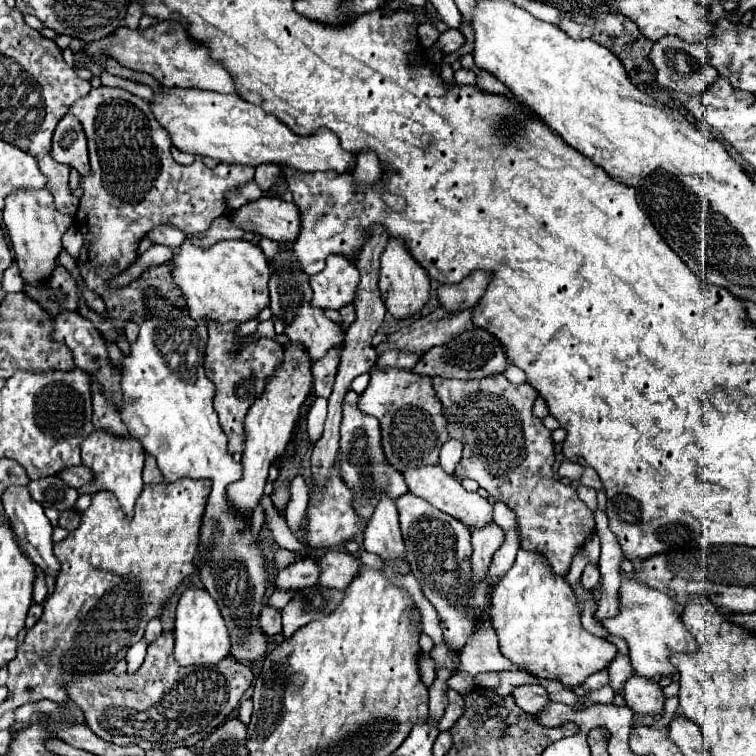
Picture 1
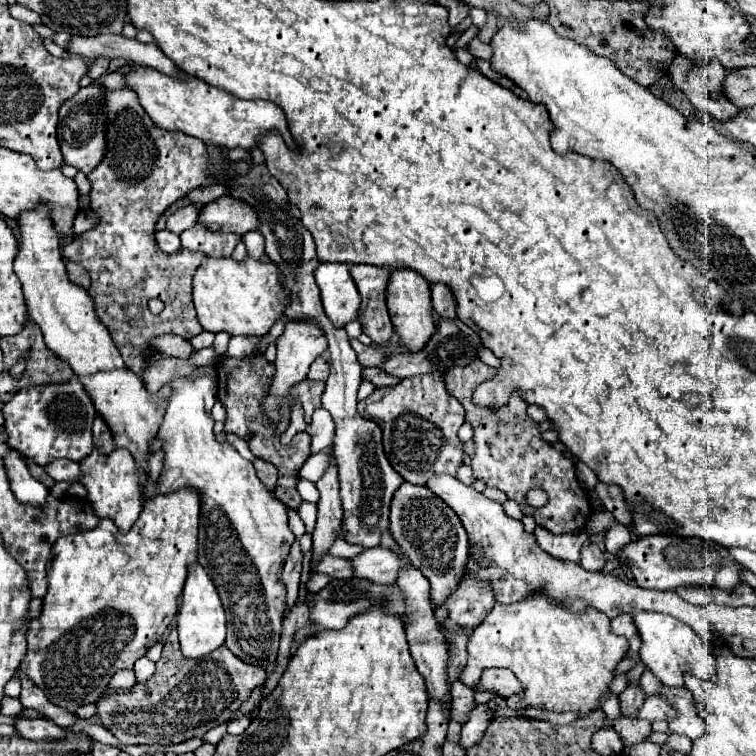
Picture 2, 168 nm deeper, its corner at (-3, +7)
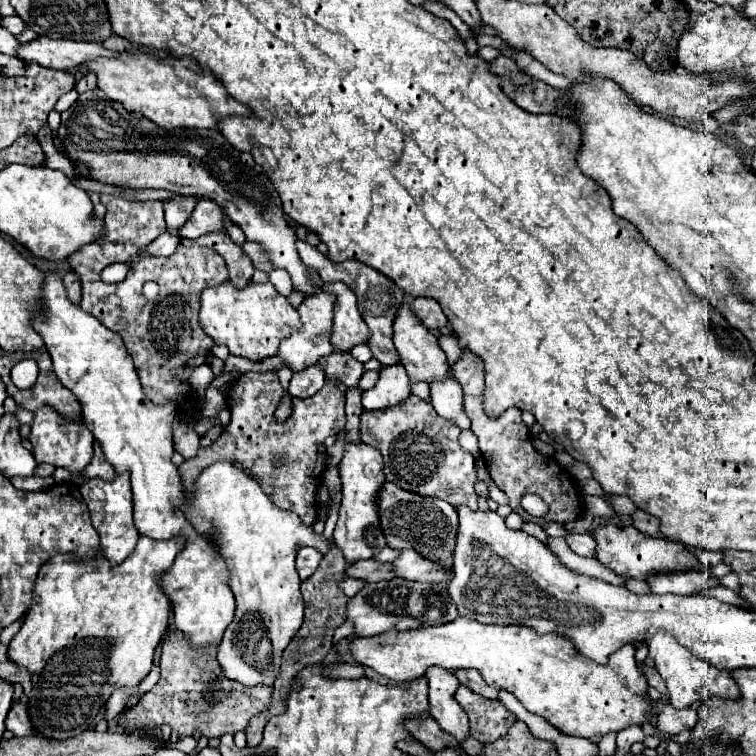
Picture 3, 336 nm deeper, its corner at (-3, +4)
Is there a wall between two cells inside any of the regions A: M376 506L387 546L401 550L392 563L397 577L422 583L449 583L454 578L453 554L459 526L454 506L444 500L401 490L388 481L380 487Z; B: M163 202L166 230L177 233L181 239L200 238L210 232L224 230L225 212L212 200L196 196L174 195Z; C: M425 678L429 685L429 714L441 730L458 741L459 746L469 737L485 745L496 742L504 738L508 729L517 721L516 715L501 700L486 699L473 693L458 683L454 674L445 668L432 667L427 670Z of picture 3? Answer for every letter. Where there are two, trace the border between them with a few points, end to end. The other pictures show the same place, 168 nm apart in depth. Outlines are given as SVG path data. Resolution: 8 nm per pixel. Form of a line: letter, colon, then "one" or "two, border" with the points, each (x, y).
A: two, border (401, 551), (406, 548), (413, 548), (429, 559), (441, 564), (452, 565)
B: two, border (201, 199), (194, 206), (191, 214), (177, 232)
C: two, border (460, 684), (455, 690), (454, 697), (467, 716), (471, 736)

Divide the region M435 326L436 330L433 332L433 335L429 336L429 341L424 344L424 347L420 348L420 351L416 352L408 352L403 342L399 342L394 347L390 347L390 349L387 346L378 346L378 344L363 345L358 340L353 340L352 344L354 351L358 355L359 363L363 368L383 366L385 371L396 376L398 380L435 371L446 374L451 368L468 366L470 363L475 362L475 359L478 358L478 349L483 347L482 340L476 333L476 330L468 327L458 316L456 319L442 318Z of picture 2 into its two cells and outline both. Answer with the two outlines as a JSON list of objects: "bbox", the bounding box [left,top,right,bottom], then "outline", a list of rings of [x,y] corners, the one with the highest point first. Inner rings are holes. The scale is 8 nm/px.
[{"bbox":[383,316,483,380],"outline":[[[458,316],[456,319],[441,319],[435,325],[436,330],[433,335],[429,336],[429,341],[420,348],[420,351],[406,352],[403,354],[392,355],[389,359],[384,360],[383,368],[398,380],[406,377],[415,377],[415,375],[429,374],[435,371],[446,374],[451,368],[457,366],[468,366],[478,358],[478,349],[482,349],[483,343],[476,333],[476,330],[468,325]]]},{"bbox":[352,340,408,368],"outline":[[[358,340],[352,341],[354,351],[358,355],[358,360],[363,368],[372,366],[383,366],[384,360],[389,359],[392,355],[398,355],[408,352],[408,349],[403,345],[403,342],[399,342],[394,347],[381,347],[378,344],[363,345]]]}]

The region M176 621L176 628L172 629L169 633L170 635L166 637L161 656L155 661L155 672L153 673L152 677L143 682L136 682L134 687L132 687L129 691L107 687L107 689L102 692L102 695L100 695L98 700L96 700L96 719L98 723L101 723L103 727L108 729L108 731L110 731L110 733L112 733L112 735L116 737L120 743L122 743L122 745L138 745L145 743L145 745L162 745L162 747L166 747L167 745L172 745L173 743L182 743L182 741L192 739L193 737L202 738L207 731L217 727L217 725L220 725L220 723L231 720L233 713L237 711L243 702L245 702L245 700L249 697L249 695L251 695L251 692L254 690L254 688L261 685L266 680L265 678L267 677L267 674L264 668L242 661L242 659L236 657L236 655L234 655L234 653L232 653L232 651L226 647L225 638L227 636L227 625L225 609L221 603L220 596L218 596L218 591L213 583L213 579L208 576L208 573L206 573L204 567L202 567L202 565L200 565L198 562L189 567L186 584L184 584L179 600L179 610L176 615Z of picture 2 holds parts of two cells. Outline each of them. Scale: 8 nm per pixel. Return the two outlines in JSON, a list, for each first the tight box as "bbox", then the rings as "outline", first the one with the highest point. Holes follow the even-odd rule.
[{"bbox":[176,562,227,659],"outline":[[[198,562],[189,567],[186,584],[184,584],[179,600],[176,621],[180,650],[184,657],[189,657],[189,659],[205,657],[225,645],[227,636],[225,609],[213,579]]]},{"bbox":[96,629,267,747],"outline":[[[172,629],[169,634],[164,641],[161,656],[155,661],[155,672],[152,677],[143,682],[136,682],[129,691],[107,687],[96,700],[98,723],[108,729],[122,745],[145,743],[145,745],[166,747],[173,743],[182,743],[193,737],[202,738],[207,731],[217,727],[220,723],[231,720],[233,713],[251,695],[254,688],[266,680],[267,674],[264,668],[242,661],[226,647],[226,644],[205,657],[189,659],[182,655],[177,629]]]}]

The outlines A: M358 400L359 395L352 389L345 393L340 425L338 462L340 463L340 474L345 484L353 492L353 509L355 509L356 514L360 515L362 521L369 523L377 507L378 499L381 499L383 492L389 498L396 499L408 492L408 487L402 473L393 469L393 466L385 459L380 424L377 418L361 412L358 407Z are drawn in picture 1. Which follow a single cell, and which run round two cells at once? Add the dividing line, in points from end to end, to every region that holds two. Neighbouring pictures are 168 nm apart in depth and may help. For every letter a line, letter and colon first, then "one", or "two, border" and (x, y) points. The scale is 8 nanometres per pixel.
A: one

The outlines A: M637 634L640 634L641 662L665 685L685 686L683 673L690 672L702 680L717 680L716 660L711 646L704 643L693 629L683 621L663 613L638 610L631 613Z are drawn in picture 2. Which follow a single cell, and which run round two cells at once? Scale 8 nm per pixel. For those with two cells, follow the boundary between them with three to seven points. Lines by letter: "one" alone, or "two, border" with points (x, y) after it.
A: one

